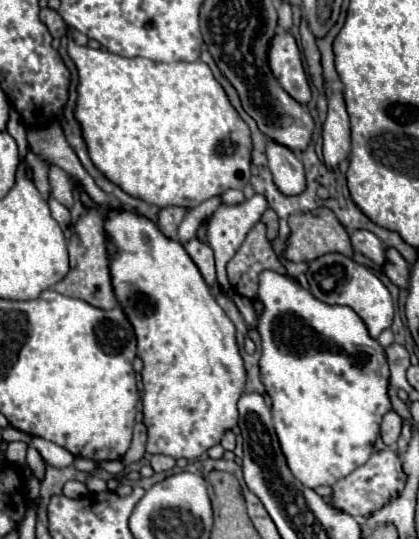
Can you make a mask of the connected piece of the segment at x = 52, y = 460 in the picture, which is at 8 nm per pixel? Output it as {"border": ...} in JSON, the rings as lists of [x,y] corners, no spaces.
{"border":[[[36,436],[36,438],[32,438],[30,444],[42,454],[42,458],[46,460],[46,464],[50,464],[50,466],[64,468],[64,466],[70,466],[74,462],[74,456],[66,448],[54,444],[50,440],[44,440],[44,438]]]}

